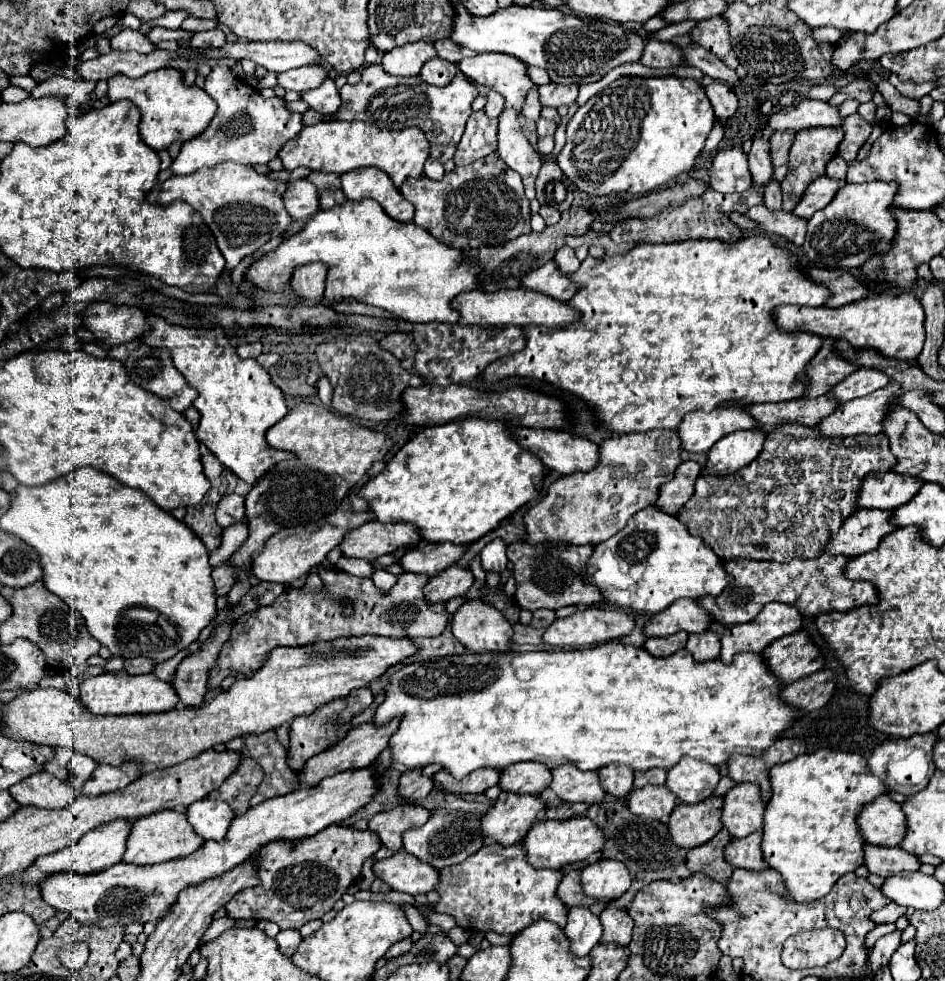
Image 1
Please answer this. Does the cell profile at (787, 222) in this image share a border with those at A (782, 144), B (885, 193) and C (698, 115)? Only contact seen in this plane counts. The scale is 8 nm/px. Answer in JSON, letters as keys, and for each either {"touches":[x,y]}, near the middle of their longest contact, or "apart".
{"A":"apart","B":{"touches":[806,232]},"C":"apart"}

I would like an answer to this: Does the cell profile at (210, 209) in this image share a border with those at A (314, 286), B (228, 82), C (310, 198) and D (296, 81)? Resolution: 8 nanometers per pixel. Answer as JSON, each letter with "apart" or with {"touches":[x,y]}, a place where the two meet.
{"A":"apart","B":{"touches":[213,166]},"C":{"touches":[284,203]},"D":"apart"}

